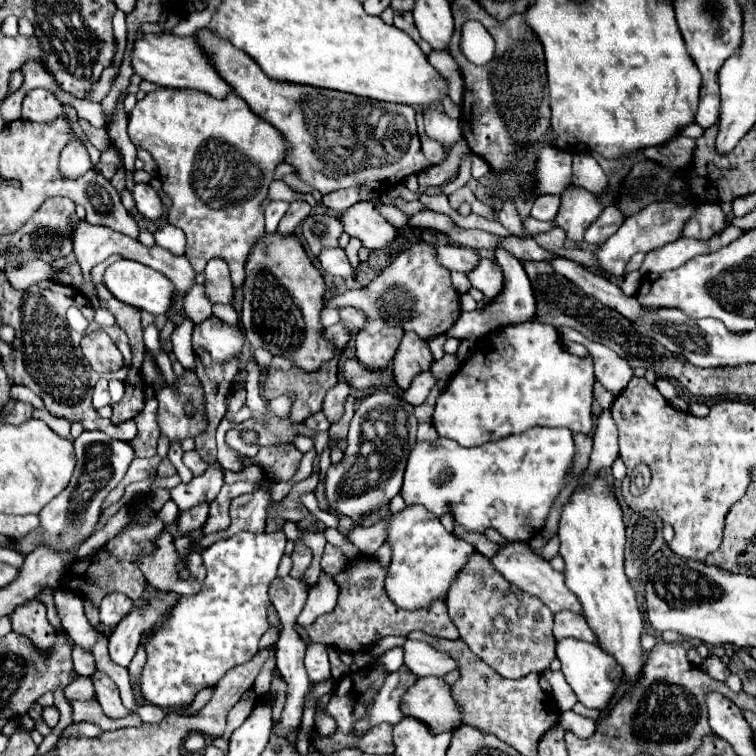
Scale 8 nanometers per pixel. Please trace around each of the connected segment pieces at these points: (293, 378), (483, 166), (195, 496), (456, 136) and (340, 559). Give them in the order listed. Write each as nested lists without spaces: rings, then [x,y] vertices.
[[[341,322],[335,324],[335,326],[331,326],[331,328],[327,328],[327,336],[333,336],[333,338],[335,338],[335,358],[333,358],[331,362],[327,362],[319,372],[311,372],[311,374],[307,374],[307,372],[299,370],[297,366],[293,366],[287,358],[283,358],[283,356],[275,356],[275,358],[271,360],[271,366],[269,366],[269,372],[267,372],[267,378],[265,378],[265,384],[263,384],[263,398],[271,400],[271,398],[277,398],[277,396],[281,396],[281,394],[295,394],[293,410],[291,410],[291,416],[293,416],[295,424],[307,420],[307,416],[317,414],[317,412],[321,410],[321,404],[323,404],[323,398],[325,398],[327,390],[329,390],[331,386],[337,384],[337,364],[339,364],[340,358],[339,353],[343,352],[343,348],[347,346],[347,342],[349,342],[349,334],[351,334],[351,330],[349,330],[347,326],[343,326]]]
[[[472,153],[471,161],[472,161],[471,175],[475,179],[479,179],[480,177],[484,176],[486,173],[490,171],[490,166],[480,156],[477,156],[476,154]]]
[[[209,466],[205,474],[193,478],[189,484],[179,484],[171,490],[171,500],[177,502],[179,510],[193,508],[195,504],[211,504],[223,486],[223,468]]]
[[[427,108],[423,112],[425,118],[425,132],[429,138],[441,142],[445,148],[453,146],[457,140],[461,140],[461,126],[457,120],[451,120],[441,108]]]
[[[331,544],[325,546],[325,552],[323,552],[320,562],[321,568],[324,572],[332,577],[337,576],[337,572],[343,570],[347,562],[349,562],[349,560],[345,558],[345,554],[343,554],[337,546],[331,546]]]

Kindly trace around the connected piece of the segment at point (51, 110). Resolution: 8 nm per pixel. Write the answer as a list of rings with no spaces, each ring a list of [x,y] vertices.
[[[37,88],[37,90],[31,90],[25,96],[25,100],[23,100],[23,112],[21,112],[23,120],[49,124],[49,122],[57,120],[59,116],[67,116],[67,112],[65,112],[63,104],[55,98],[53,92]]]

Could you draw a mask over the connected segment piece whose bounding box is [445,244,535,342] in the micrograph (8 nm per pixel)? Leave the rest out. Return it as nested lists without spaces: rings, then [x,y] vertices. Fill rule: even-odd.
[[[501,244],[495,246],[495,262],[501,266],[503,274],[505,274],[505,286],[503,292],[487,302],[483,306],[483,310],[473,310],[473,312],[461,312],[461,318],[449,328],[449,332],[445,332],[447,338],[457,338],[457,340],[471,340],[471,342],[479,342],[483,340],[483,336],[495,332],[499,326],[509,326],[509,324],[519,324],[519,322],[529,322],[535,316],[535,296],[529,284],[529,278],[521,266],[521,262],[507,252]]]

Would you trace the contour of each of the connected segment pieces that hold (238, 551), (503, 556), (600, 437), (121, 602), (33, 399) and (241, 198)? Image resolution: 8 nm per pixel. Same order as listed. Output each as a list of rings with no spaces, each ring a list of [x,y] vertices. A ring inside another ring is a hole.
[[[239,532],[227,540],[219,540],[213,546],[203,550],[203,562],[207,568],[207,578],[203,592],[191,598],[179,598],[161,630],[153,632],[145,642],[147,664],[141,674],[141,692],[145,702],[161,708],[185,708],[193,702],[195,694],[205,686],[215,686],[227,670],[251,660],[259,650],[261,636],[269,630],[267,622],[267,604],[269,604],[269,578],[277,576],[279,560],[285,552],[285,534],[275,532]]]
[[[509,542],[509,544],[501,546],[501,548],[503,548],[503,550],[501,550],[495,558],[491,558],[491,562],[493,562],[493,566],[495,566],[511,584],[515,584],[515,586],[519,586],[521,590],[525,590],[525,592],[529,592],[529,594],[541,598],[541,600],[549,606],[549,610],[551,610],[553,614],[563,612],[563,610],[569,610],[569,612],[575,612],[575,614],[581,614],[581,612],[583,612],[583,608],[579,608],[579,600],[575,600],[575,594],[565,586],[563,574],[557,572],[557,570],[553,570],[549,562],[539,560],[539,556],[535,556],[535,554],[529,550],[529,546],[527,546],[525,542]]]
[[[603,410],[593,435],[591,462],[585,476],[597,474],[603,466],[611,466],[619,456],[618,430],[609,410]]]
[[[113,592],[113,594],[105,596],[99,606],[101,624],[107,628],[115,628],[131,612],[131,608],[133,608],[133,600],[123,596],[121,592]]]
[[[13,385],[10,392],[11,399],[32,404],[35,408],[43,409],[44,404],[39,396],[22,385]]]
[[[171,88],[149,92],[135,104],[129,114],[129,138],[137,148],[147,150],[157,162],[163,190],[171,196],[173,202],[167,218],[187,236],[185,256],[193,264],[195,272],[203,272],[211,258],[223,258],[229,264],[233,290],[237,292],[245,280],[247,256],[257,240],[265,234],[261,204],[267,198],[269,184],[275,180],[273,172],[277,164],[285,162],[289,142],[277,128],[253,114],[251,108],[235,94],[229,94],[225,100],[215,100],[203,92]]]

